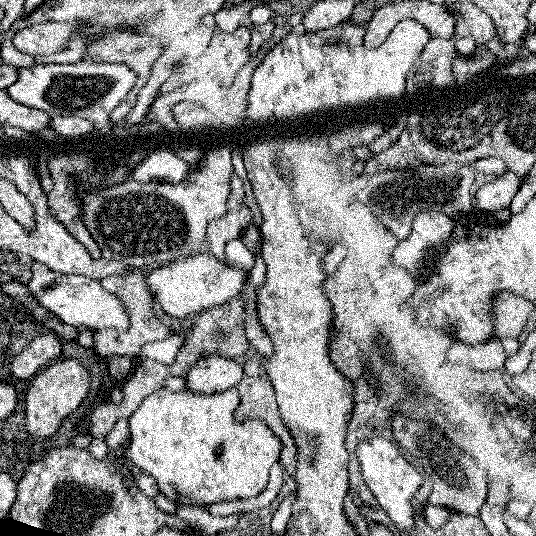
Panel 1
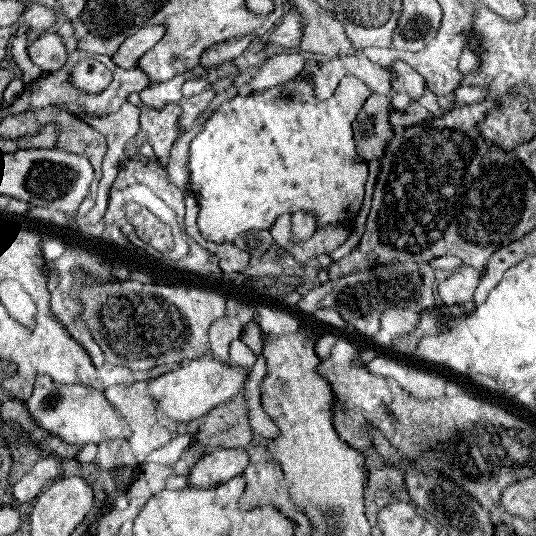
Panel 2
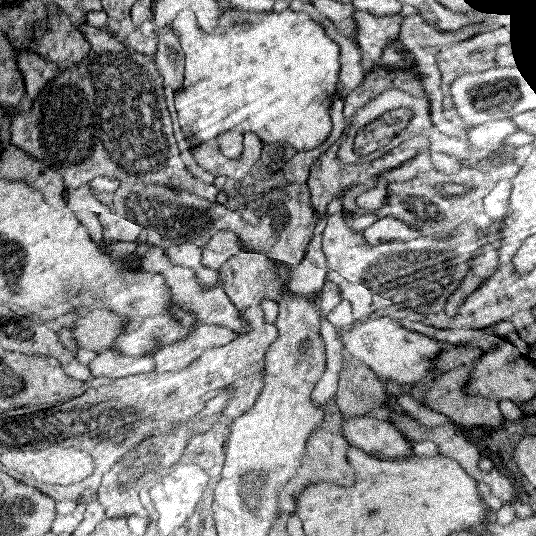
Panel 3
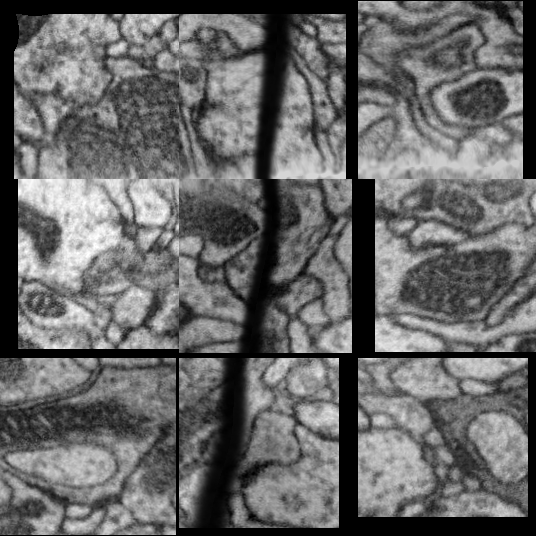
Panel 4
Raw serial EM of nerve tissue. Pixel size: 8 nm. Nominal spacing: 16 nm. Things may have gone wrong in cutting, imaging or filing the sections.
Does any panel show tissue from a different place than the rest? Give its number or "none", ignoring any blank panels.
none

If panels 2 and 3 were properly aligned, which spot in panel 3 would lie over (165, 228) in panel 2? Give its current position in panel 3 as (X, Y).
(362, 131)

